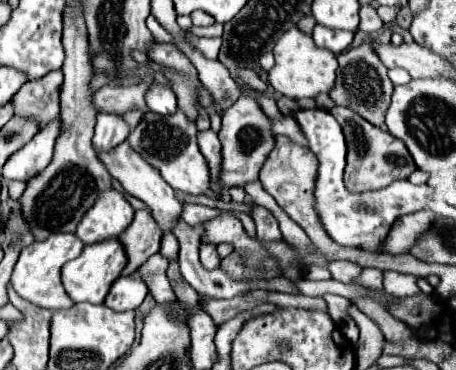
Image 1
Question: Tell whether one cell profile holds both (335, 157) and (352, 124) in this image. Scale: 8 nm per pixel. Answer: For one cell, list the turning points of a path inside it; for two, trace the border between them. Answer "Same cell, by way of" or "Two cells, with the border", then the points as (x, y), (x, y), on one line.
Two cells, with the border (330, 110), (333, 117), (341, 125), (346, 139), (348, 151), (344, 170), (344, 184), (350, 192), (358, 193), (384, 189), (393, 181), (408, 180)

